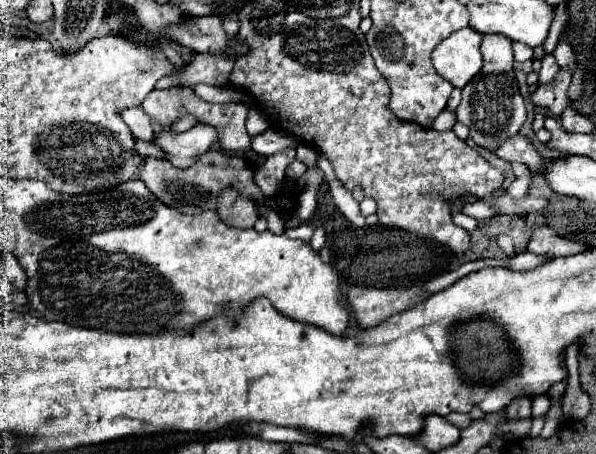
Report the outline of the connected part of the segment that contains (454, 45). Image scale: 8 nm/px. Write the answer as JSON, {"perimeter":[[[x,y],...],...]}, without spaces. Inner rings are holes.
{"perimeter":[[[462,28],[450,34],[432,52],[434,70],[454,88],[464,88],[482,68],[480,42],[482,34],[472,28]]]}

